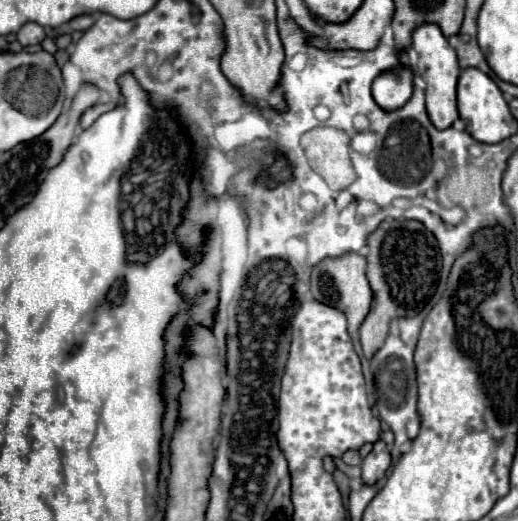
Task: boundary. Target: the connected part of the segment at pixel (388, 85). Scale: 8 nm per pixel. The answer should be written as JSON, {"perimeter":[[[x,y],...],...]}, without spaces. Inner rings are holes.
{"perimeter":[[[407,66],[385,70],[385,74],[381,74],[381,78],[375,78],[373,82],[375,102],[385,110],[401,108],[411,98],[413,80],[415,80],[415,72]]]}

